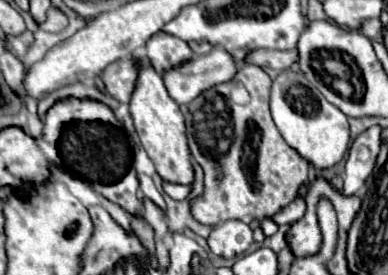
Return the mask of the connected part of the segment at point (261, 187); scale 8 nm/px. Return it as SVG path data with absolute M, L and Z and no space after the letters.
M242 64L234 80L206 90L188 106L186 116L188 148L192 158L204 170L204 192L196 198L190 198L188 202L194 220L198 220L208 228L214 228L226 220L240 220L250 224L252 220L274 216L282 212L288 204L292 204L300 196L302 186L308 182L308 162L284 142L276 124L272 122L270 90L272 78L260 66Z

